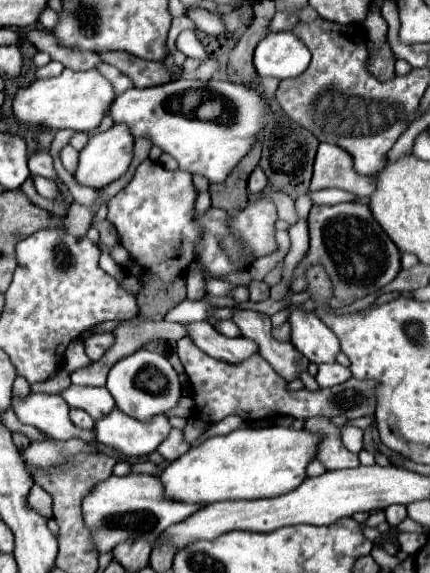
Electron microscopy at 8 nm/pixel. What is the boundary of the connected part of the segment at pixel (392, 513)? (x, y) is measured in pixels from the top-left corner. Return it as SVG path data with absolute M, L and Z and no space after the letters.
M393 504L393 506L389 506L389 508L385 510L385 514L387 514L389 526L397 526L401 520L407 518L407 508L401 506L401 504Z

